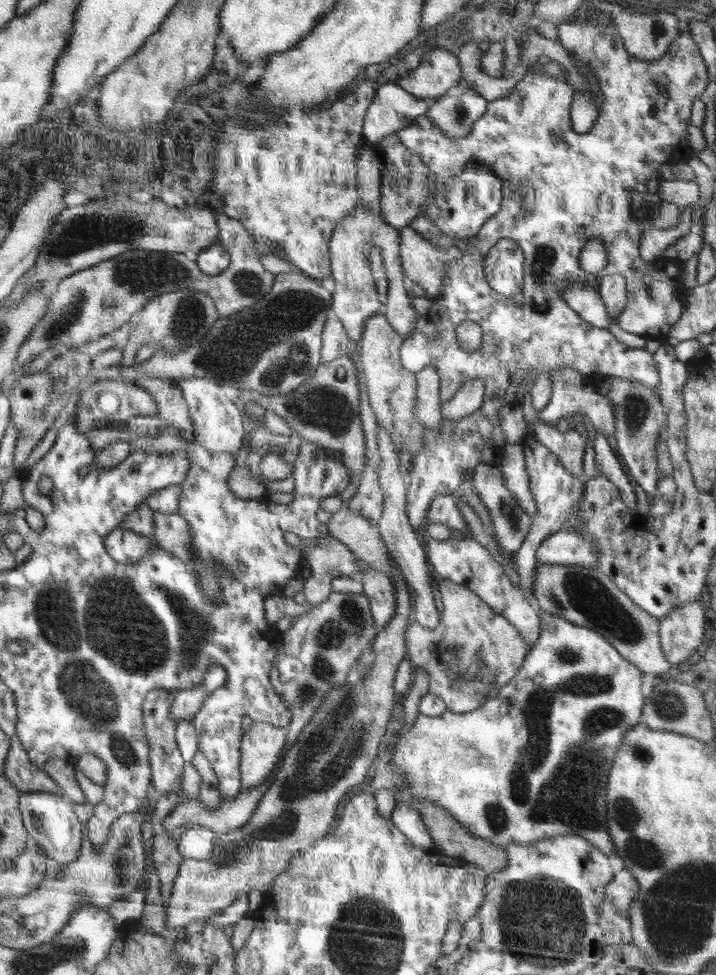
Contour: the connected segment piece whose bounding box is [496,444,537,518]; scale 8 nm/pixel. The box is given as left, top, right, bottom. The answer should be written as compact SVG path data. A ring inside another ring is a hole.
M507 444L504 458L496 466L503 472L504 487L514 494L516 501L533 518L536 516L537 506L530 491L523 448L522 444Z

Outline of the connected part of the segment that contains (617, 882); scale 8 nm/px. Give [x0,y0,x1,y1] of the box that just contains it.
[605,868,638,914]

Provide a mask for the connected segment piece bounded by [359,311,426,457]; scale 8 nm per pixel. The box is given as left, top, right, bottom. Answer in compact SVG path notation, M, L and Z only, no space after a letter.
M383 311L373 314L364 322L361 334L360 360L366 379L369 403L376 415L377 426L384 426L390 434L397 452L406 451L411 457L424 448L424 430L420 421L414 416L416 402L416 377L414 373L404 370L400 363L399 348L403 337L396 332Z

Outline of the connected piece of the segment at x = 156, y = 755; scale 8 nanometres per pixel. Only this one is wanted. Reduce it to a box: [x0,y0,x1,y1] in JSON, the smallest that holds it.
[146,688,185,795]

